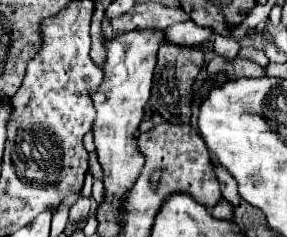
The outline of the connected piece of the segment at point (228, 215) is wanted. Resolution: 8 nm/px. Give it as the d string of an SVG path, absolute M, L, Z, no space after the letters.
M219 201L213 209L211 209L211 215L217 217L217 219L233 219L233 207L227 203L227 201Z

